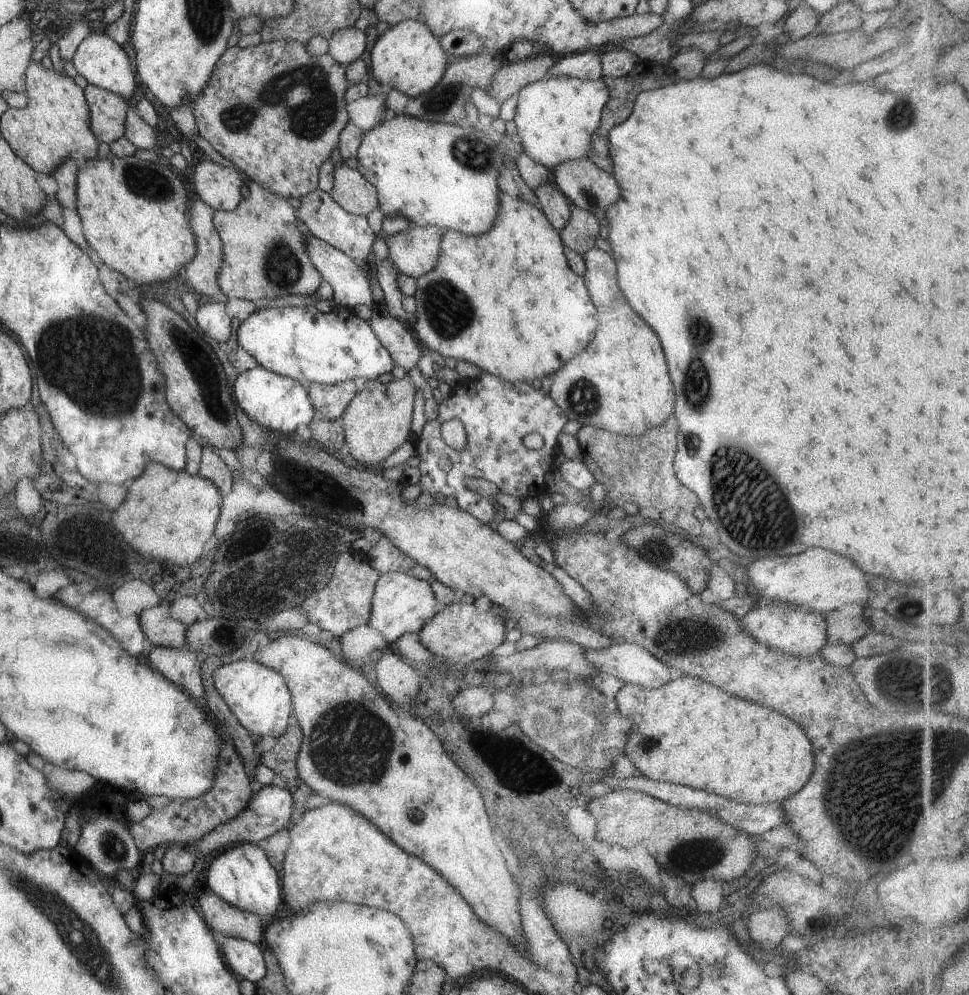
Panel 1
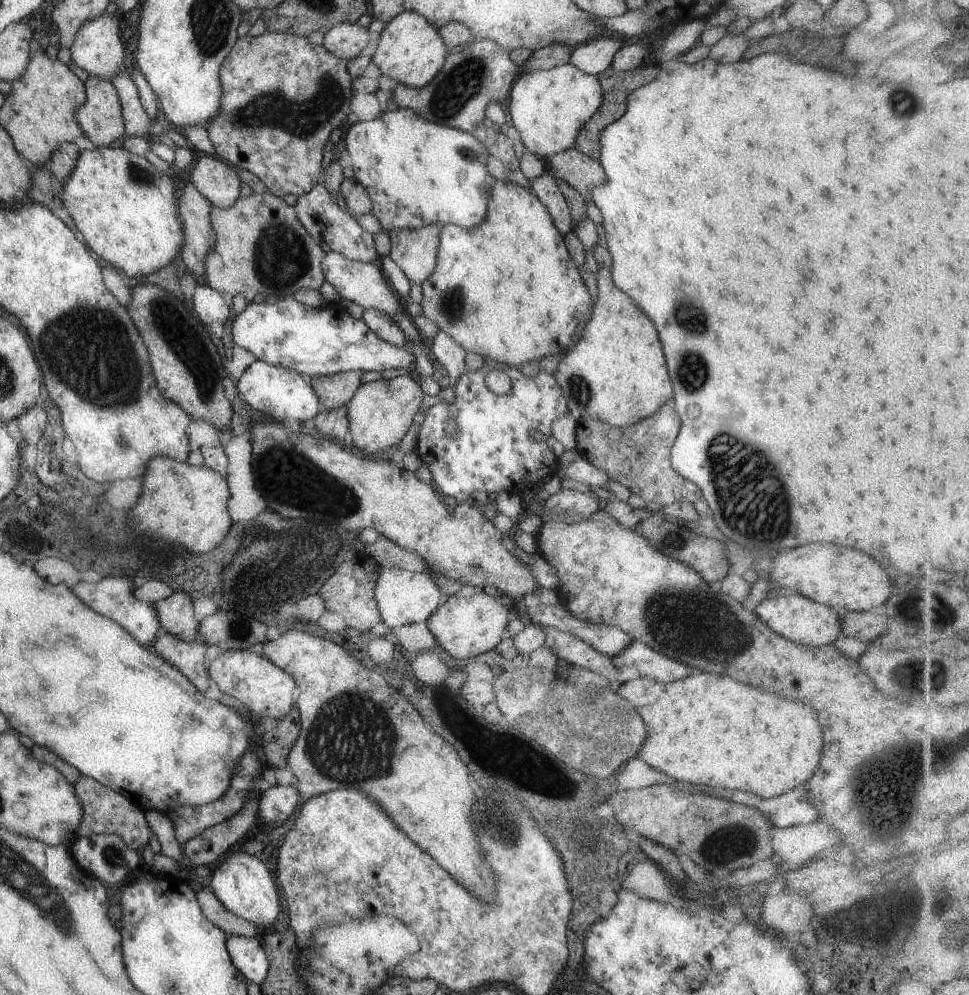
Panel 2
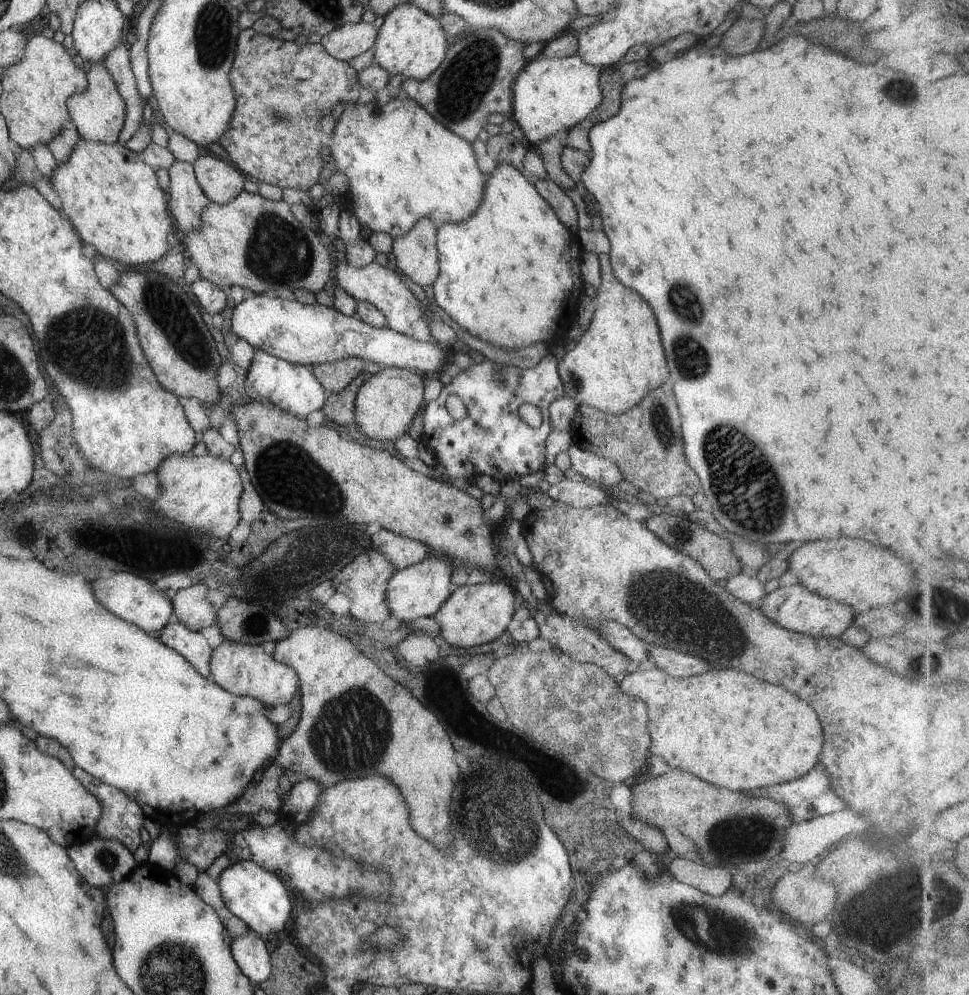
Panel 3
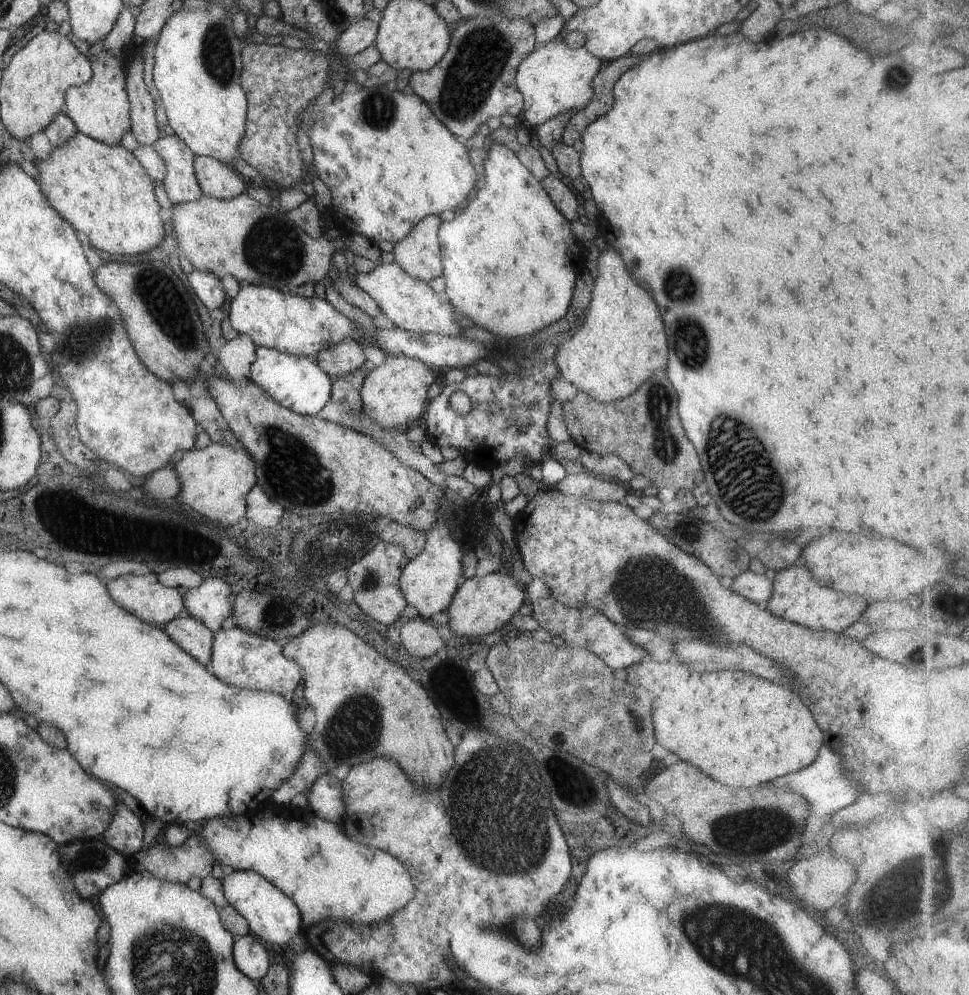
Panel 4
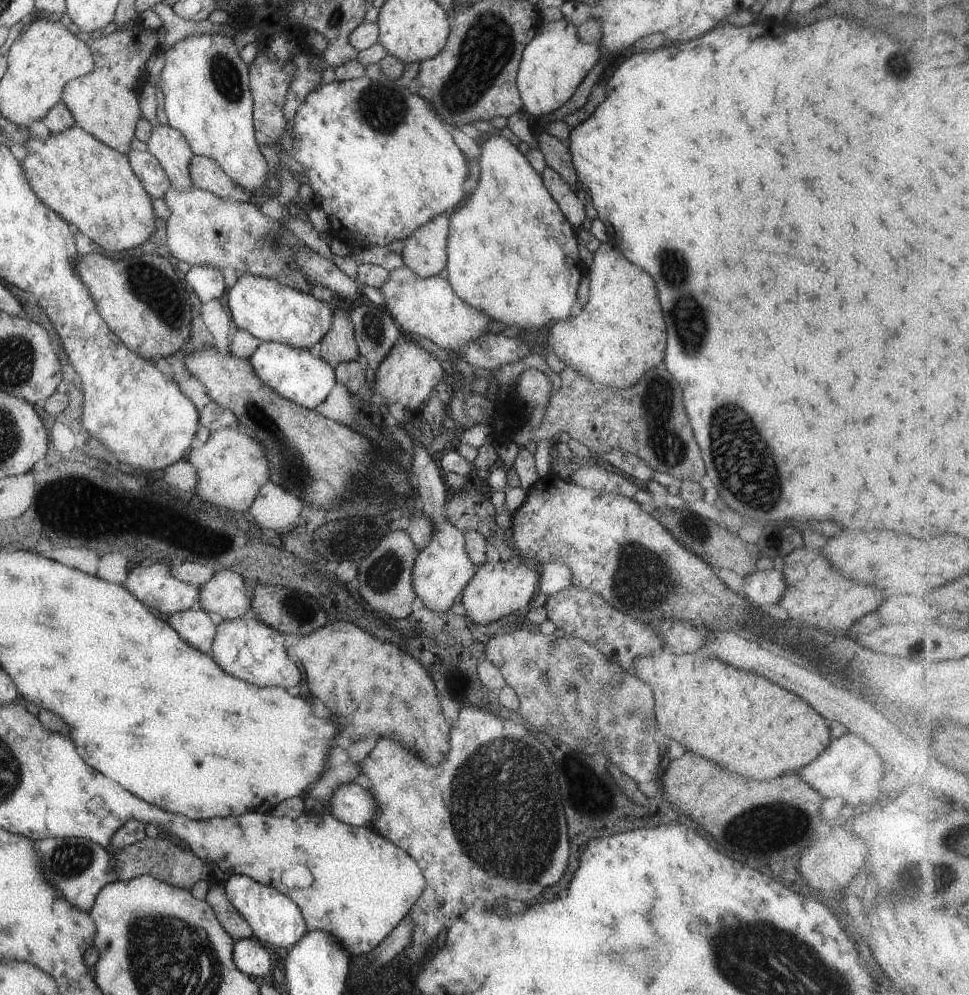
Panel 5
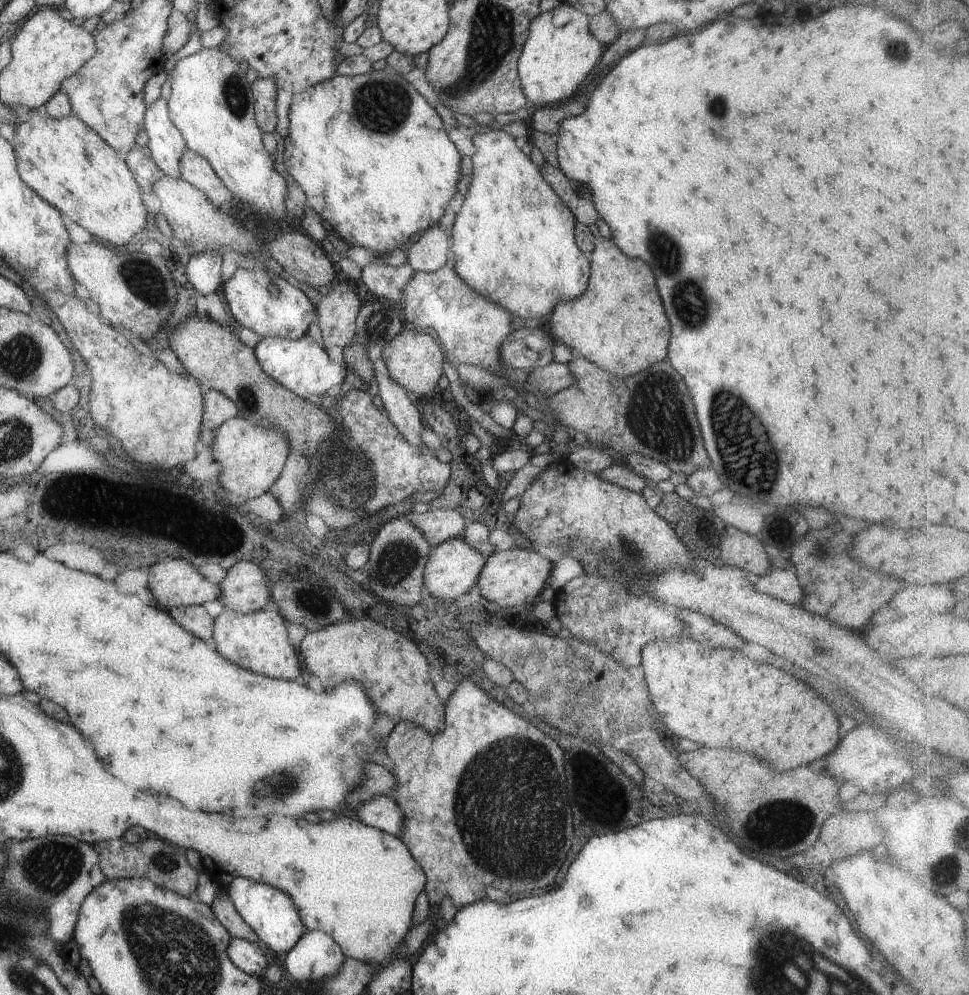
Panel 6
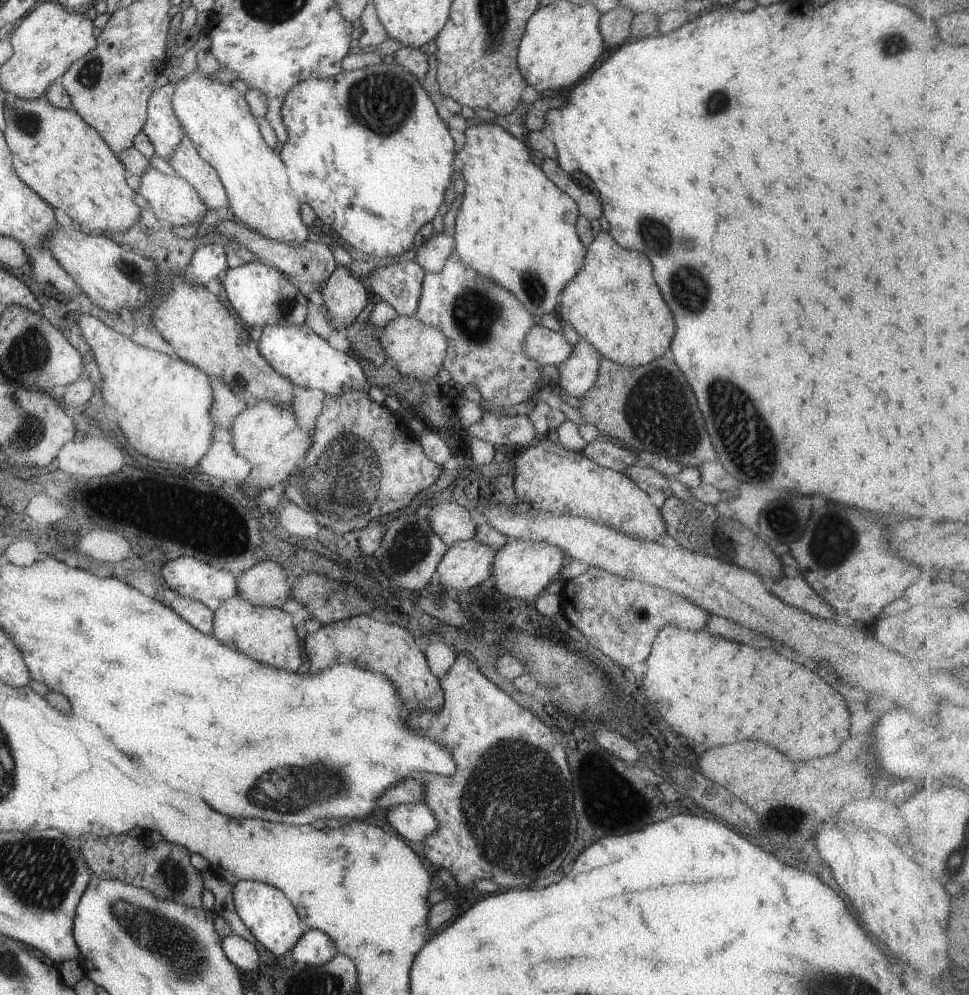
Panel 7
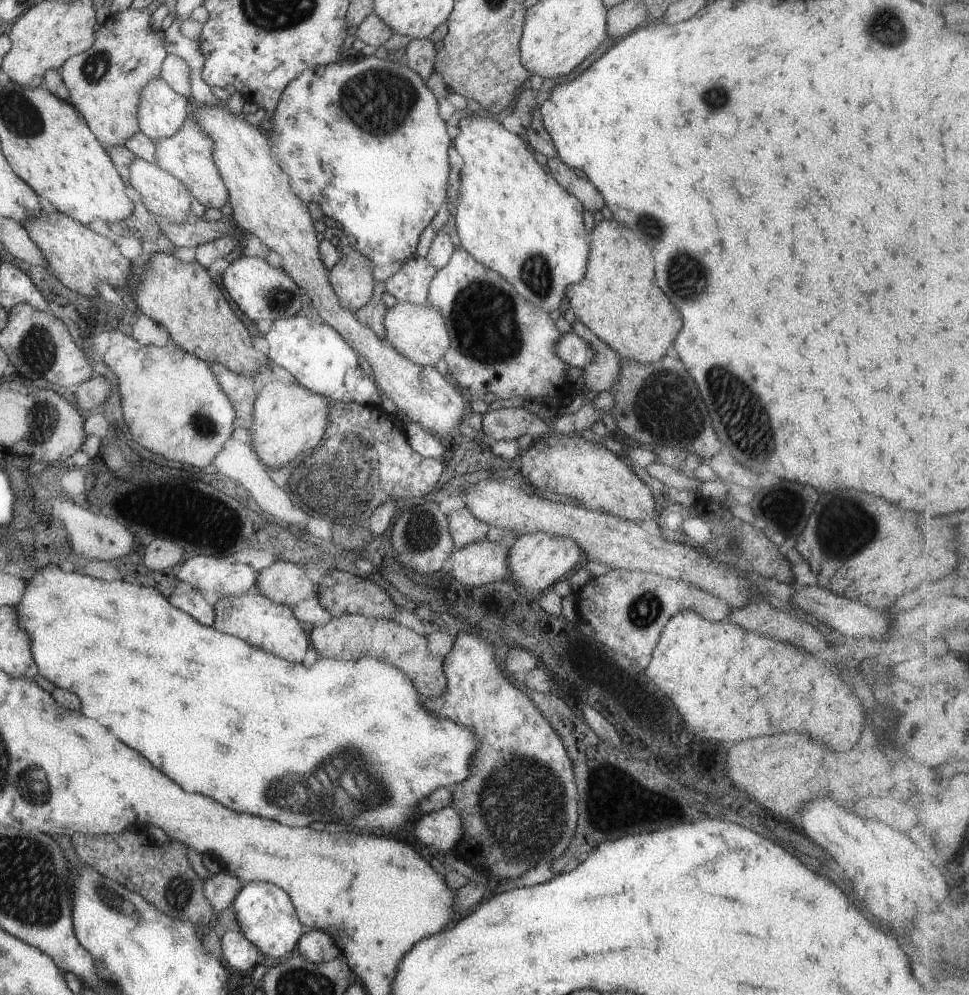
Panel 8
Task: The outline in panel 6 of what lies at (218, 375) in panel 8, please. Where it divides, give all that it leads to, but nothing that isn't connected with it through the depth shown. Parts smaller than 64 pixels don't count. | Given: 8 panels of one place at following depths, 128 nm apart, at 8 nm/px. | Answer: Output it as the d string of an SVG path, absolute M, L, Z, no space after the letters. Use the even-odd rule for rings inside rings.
M205 390L202 406L201 429L217 429L225 420L238 416L235 402L229 400L217 390Z

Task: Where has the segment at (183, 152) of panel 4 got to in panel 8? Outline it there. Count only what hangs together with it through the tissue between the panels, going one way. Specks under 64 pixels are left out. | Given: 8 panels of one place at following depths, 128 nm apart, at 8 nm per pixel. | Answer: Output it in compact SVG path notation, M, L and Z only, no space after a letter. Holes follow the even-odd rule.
M160 76L149 79L138 100L138 130L152 141L175 134L185 123L189 100L175 92Z

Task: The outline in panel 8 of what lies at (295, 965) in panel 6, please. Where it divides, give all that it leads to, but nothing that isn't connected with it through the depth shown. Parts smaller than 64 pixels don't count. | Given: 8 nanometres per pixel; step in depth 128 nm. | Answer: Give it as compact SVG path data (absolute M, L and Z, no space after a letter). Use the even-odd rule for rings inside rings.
M311 929L302 934L296 942L295 948L299 954L309 962L325 962L340 954L333 939L319 929Z

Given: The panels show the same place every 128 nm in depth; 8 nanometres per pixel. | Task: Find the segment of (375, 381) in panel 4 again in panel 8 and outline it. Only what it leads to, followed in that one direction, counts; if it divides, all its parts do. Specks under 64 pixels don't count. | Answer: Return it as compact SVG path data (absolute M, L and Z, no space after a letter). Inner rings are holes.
M428 301L423 305L396 302L390 309L385 311L382 323L385 340L391 343L401 356L408 358L415 364L434 367L437 360L449 348L450 338L442 314Z

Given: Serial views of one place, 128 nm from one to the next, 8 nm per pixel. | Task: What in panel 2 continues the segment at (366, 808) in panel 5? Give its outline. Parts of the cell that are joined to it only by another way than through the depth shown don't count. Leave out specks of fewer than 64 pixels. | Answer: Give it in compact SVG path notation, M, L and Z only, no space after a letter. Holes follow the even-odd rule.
M273 785L261 790L258 796L256 821L259 824L281 824L293 814L299 793L293 786Z

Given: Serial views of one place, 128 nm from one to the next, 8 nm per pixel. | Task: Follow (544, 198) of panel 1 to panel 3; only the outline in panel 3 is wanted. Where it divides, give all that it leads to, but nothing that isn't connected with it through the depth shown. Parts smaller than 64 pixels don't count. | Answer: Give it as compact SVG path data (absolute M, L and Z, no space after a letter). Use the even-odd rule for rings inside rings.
M547 178L543 180L536 179L533 182L533 186L535 186L537 194L541 194L547 200L547 204L555 210L557 218L561 220L561 224L575 237L578 231L577 212L573 202L565 194L565 191L559 188L553 180L548 180Z

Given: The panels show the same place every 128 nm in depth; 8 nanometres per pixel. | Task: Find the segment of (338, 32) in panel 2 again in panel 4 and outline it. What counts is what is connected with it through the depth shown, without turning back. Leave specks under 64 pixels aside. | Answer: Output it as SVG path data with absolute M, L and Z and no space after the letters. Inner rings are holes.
M365 18L354 22L347 30L341 32L341 36L335 42L337 52L345 54L348 58L361 52L374 44L377 29L377 22Z

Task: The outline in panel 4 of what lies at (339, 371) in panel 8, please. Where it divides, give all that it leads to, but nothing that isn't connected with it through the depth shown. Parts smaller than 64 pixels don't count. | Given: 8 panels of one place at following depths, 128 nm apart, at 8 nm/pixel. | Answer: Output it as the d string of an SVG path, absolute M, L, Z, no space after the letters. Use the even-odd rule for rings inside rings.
M263 346L256 348L255 355L250 367L250 380L261 386L274 402L296 414L316 416L330 400L332 381L319 368L317 361L311 362L305 356L278 352Z

